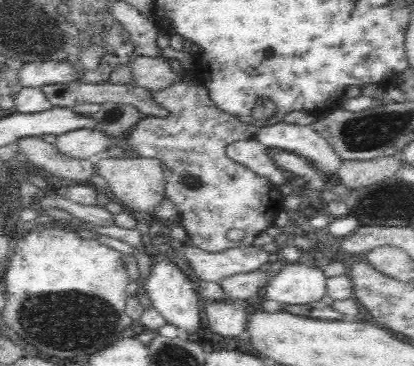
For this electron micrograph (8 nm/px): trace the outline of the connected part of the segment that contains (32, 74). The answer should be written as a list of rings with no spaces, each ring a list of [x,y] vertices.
[[[67,61],[21,63],[17,72],[22,88],[41,88],[48,84],[68,84],[77,81],[77,71]]]

